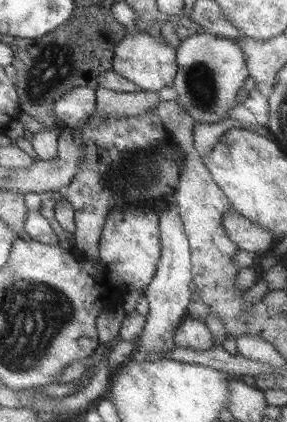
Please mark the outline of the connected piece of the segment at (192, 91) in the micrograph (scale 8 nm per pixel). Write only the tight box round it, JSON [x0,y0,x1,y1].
[173,33,250,124]

